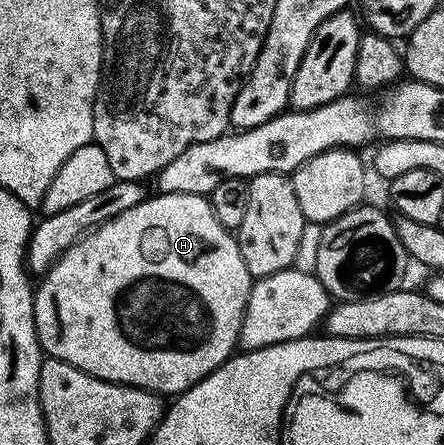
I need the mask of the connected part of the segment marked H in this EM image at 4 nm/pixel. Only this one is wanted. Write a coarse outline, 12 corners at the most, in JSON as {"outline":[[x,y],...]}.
{"outline":[[200,193],[148,197],[35,292],[43,354],[179,397],[254,278]]}

